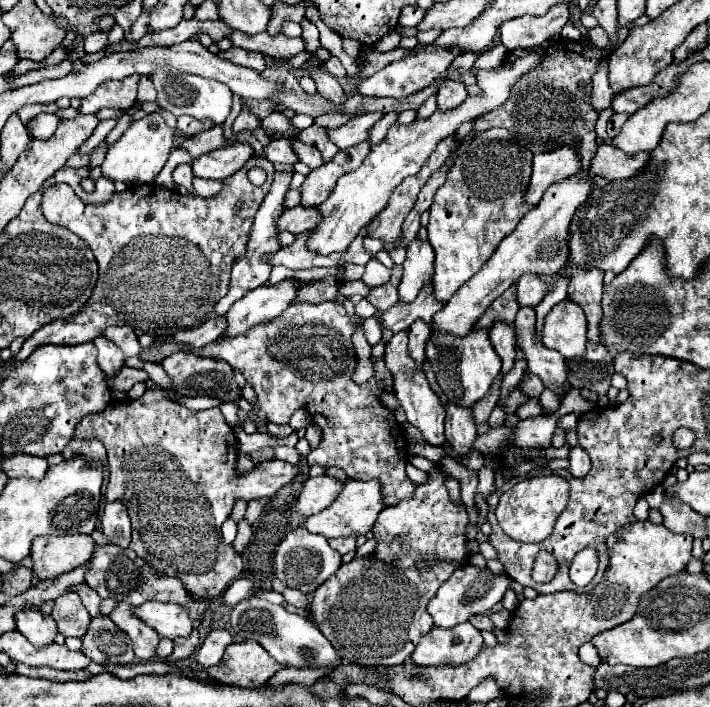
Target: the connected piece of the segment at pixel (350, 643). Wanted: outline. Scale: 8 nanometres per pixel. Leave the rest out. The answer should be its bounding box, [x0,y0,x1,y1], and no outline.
[312,557,456,667]

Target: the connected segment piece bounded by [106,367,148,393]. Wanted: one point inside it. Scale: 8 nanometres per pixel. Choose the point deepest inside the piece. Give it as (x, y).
(127, 378)

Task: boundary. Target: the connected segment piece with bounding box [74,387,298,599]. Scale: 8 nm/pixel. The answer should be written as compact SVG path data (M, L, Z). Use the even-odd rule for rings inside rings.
M160 387L148 389L140 399L134 399L134 401L132 399L112 401L112 405L108 405L102 413L86 415L76 425L74 437L76 439L98 439L98 441L104 443L104 447L108 451L108 457L110 457L110 485L106 489L106 501L124 501L128 505L130 519L132 519L132 543L130 543L130 549L134 549L144 561L148 561L152 567L156 567L156 571L162 571L166 575L178 577L192 595L198 595L202 599L216 599L232 583L232 579L240 577L240 573L242 573L242 557L240 557L240 553L236 553L236 549L232 545L226 545L224 539L222 539L222 533L220 533L220 527L230 517L230 511L232 511L234 503L238 499L250 501L259 500L262 497L268 497L268 495L274 495L282 485L290 483L296 477L296 473L298 473L298 467L296 465L290 465L286 461L276 461L276 459L272 459L272 463L264 463L264 467L260 467L260 469L252 469L248 473L238 473L236 471L238 441L236 441L236 435L230 429L230 425L224 421L220 409L218 407L212 407L212 409L206 409L206 411L190 411L184 405L180 405L176 401L170 401Z

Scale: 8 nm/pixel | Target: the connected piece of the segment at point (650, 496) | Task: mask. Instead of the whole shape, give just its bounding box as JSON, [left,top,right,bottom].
[645,484,665,509]

